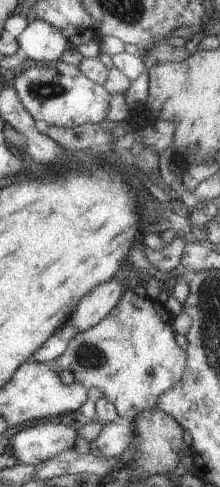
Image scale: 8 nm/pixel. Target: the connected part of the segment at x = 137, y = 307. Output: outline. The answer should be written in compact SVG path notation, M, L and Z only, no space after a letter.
M133 290L123 293L121 302L112 311L85 332L78 332L67 343L66 349L54 362L48 365L56 372L58 370L70 371L75 381L83 385L87 390L98 388L104 392L104 396L116 406L119 416L133 419L141 414L141 411L154 409L157 397L172 389L181 380L185 372L187 355L176 344L176 332L173 329L174 316L158 300L149 297L139 297Z

